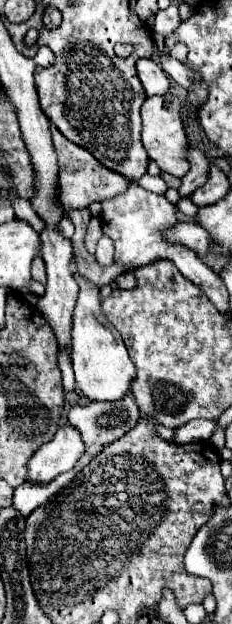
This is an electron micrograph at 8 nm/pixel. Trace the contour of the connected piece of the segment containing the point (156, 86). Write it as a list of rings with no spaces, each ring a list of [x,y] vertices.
[[[139,59],[137,61],[137,75],[143,83],[147,97],[165,95],[169,91],[169,77],[153,59]]]

